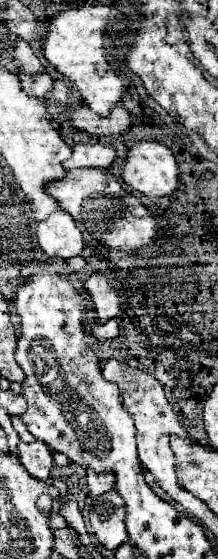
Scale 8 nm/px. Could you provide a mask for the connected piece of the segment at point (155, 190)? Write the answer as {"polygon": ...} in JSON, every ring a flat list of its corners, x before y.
{"polygon":[[139,141,125,153,121,177,141,195,165,197,177,189,179,169,169,147,157,141]]}

